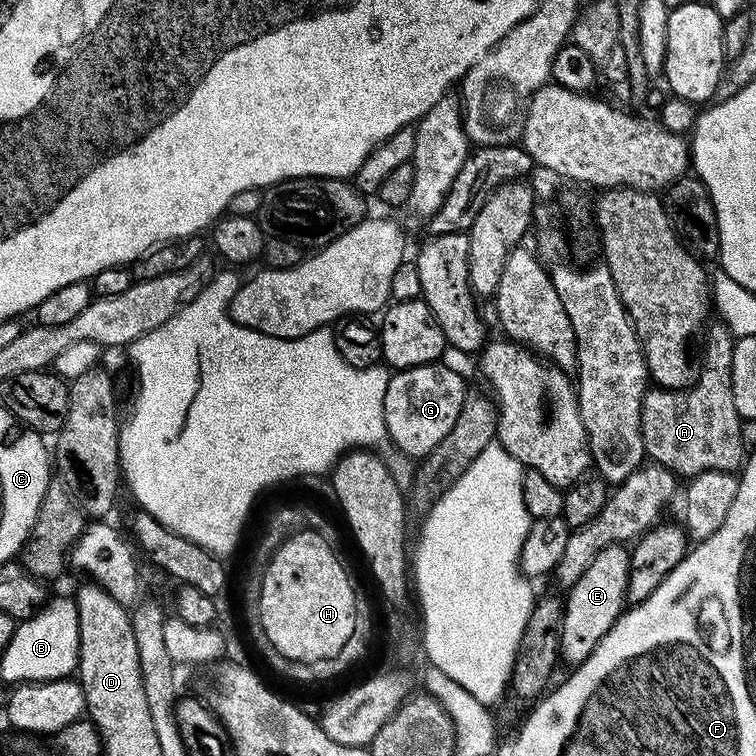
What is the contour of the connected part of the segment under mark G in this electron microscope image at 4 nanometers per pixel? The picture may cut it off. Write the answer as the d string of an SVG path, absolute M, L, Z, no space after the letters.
M444 362L393 371L388 377L384 399L388 440L396 443L397 450L404 456L429 456L434 446L454 430L458 410L462 410L465 398L463 378L454 369L447 368Z

